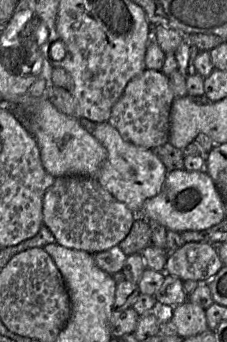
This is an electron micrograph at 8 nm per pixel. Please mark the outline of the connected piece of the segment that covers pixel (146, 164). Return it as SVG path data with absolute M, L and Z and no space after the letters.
M108 121L95 125L92 135L106 150L106 160L97 180L114 198L139 214L143 204L158 195L166 177L166 168L152 149L146 149L125 140Z

